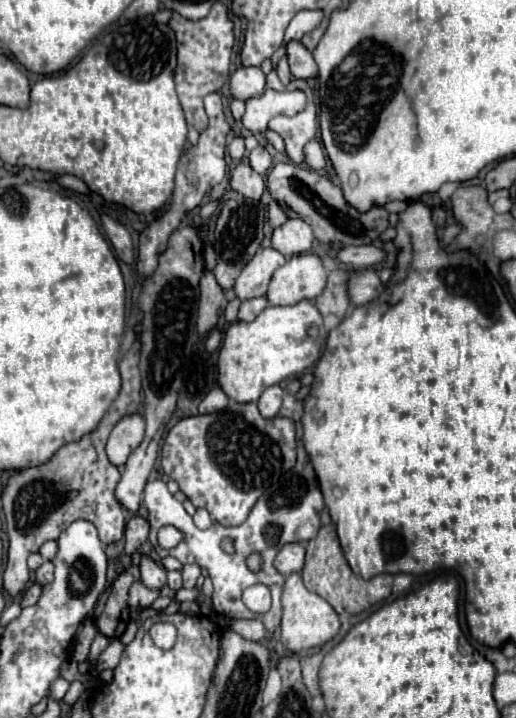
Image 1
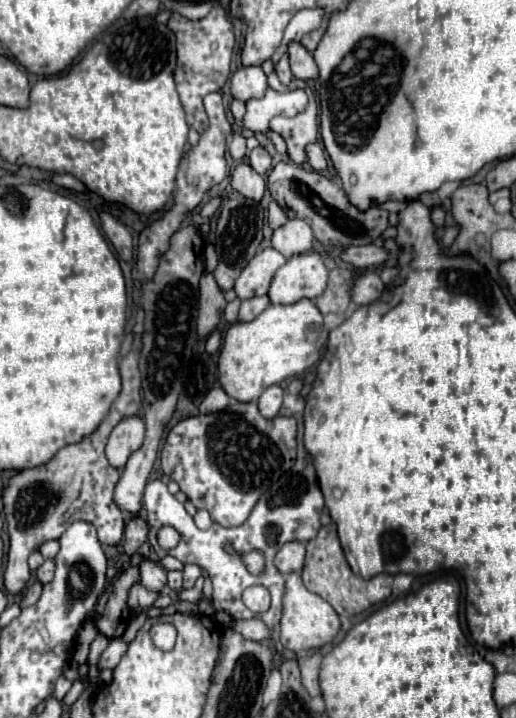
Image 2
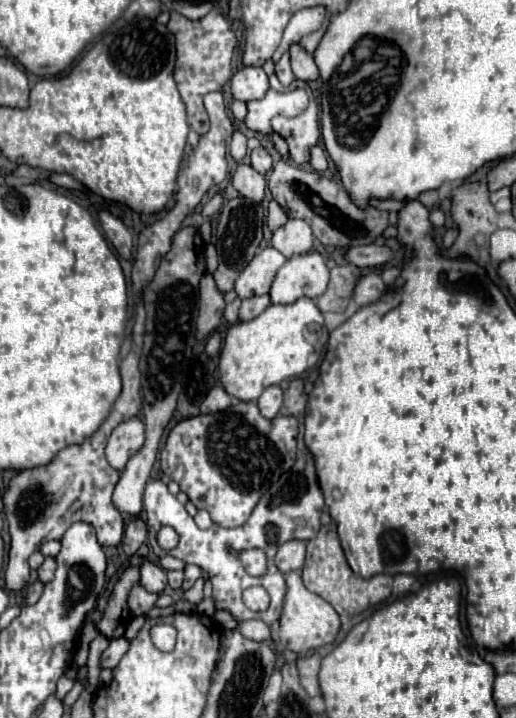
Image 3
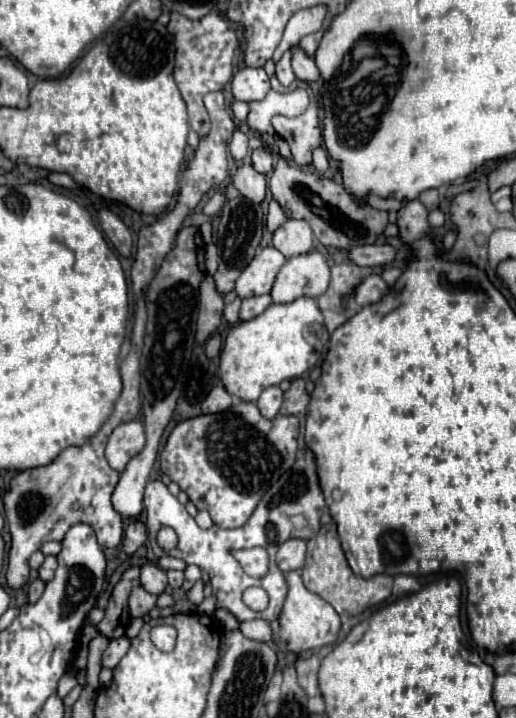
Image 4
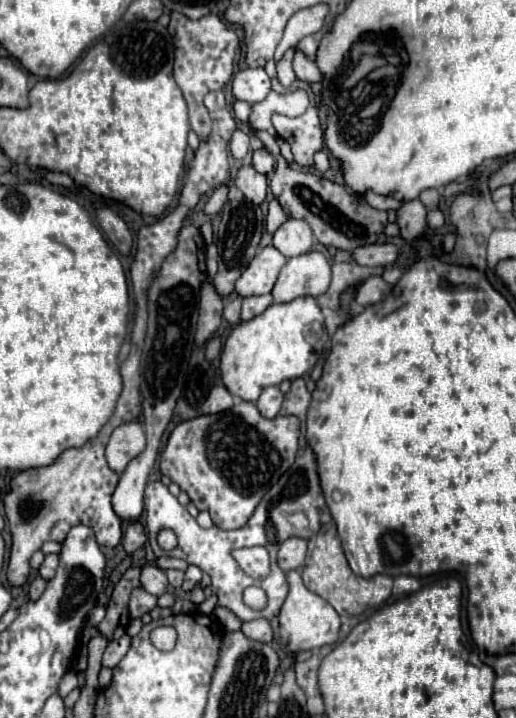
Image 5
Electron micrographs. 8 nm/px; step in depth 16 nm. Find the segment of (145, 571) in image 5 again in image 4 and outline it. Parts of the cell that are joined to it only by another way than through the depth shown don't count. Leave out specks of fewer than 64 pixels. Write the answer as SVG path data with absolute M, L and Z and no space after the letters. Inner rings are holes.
M144 564L144 566L142 566L140 582L142 582L142 586L144 586L150 594L156 594L156 596L160 596L160 594L166 590L166 586L168 586L166 572L160 570L156 564Z

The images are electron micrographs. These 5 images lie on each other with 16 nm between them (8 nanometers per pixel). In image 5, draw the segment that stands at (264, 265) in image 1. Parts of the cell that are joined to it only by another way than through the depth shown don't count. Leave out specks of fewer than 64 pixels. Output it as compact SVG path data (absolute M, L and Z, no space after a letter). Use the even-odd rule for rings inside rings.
M266 246L254 256L250 266L238 278L236 292L242 298L254 296L254 294L270 294L276 284L276 276L280 274L280 268L284 264L286 264L286 258L274 246Z

